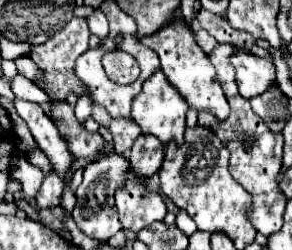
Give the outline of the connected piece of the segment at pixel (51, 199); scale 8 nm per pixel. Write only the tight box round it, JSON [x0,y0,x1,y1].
[35,167,65,209]

